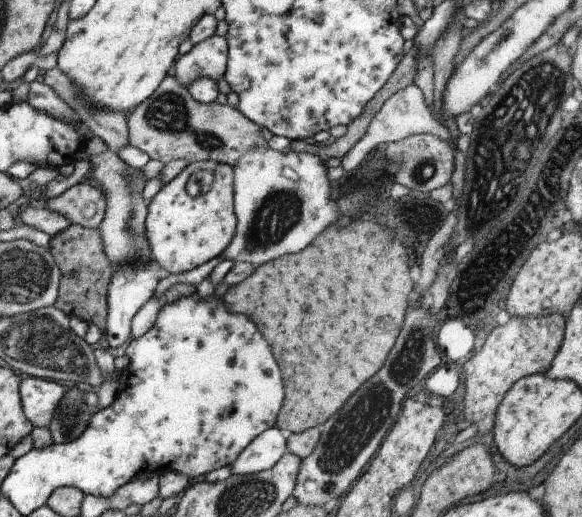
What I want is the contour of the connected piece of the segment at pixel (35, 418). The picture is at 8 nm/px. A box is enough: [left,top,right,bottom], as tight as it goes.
[18,376,66,427]

